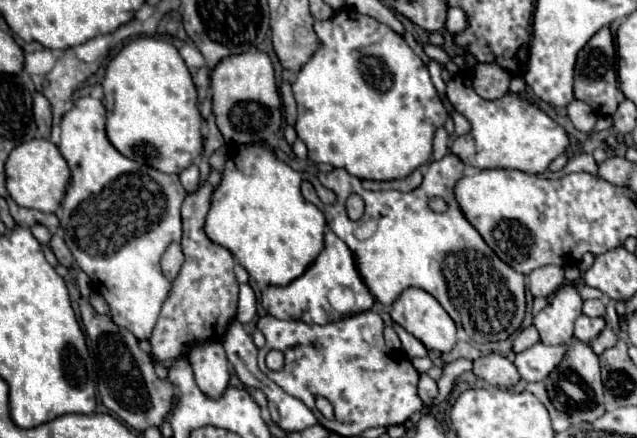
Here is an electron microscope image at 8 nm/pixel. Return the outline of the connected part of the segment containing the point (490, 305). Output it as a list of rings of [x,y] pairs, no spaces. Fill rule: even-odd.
[[[447,154],[441,160],[433,160],[423,176],[423,184],[407,194],[397,190],[363,190],[359,178],[347,174],[345,170],[319,174],[319,182],[337,194],[337,204],[325,206],[309,182],[303,182],[301,192],[307,202],[315,204],[325,214],[327,226],[353,250],[365,284],[381,304],[393,304],[405,288],[421,288],[437,298],[445,312],[465,328],[471,340],[479,344],[499,342],[517,332],[525,318],[525,276],[507,266],[467,222],[453,194],[455,184],[463,178],[463,174],[465,164],[461,158]],[[353,192],[365,202],[363,222],[369,218],[377,222],[375,232],[367,240],[355,238],[355,222],[349,220],[345,212],[345,202]],[[435,196],[449,204],[447,212],[437,214],[429,208],[429,200]]]

